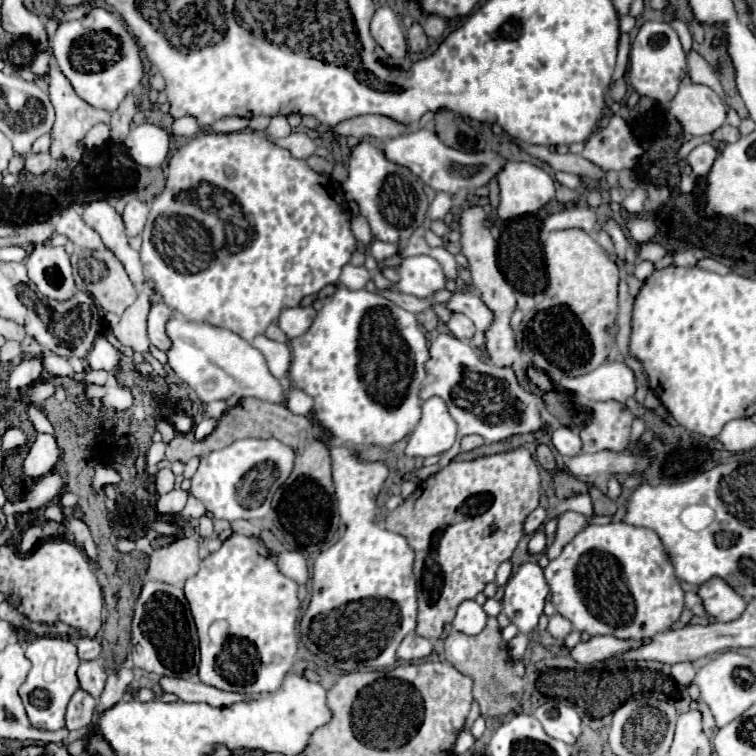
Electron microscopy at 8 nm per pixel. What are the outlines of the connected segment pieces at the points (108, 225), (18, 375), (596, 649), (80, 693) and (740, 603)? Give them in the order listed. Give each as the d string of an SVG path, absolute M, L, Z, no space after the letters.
M104 200L104 202L92 202L92 204L84 206L84 220L86 220L88 226L92 226L100 234L102 242L112 252L116 252L116 258L124 264L132 282L142 284L146 280L146 274L144 274L144 268L140 264L138 252L130 248L128 236L124 234L122 218L110 206L110 202Z
M40 352L24 356L24 360L12 370L12 374L8 378L8 388L17 391L28 388L32 382L38 380L42 370L44 370L44 366L42 366L42 354Z
M594 636L588 642L580 642L570 650L570 658L578 664L592 664L598 660L606 660L616 652L624 652L624 648L636 648L640 640L616 640L612 636Z
M76 690L70 704L68 704L68 712L66 712L66 728L74 734L82 734L88 730L92 716L94 716L94 708L96 708L96 700L84 692L84 690Z
M710 580L708 584L702 584L698 588L698 596L704 600L708 616L716 618L718 622L732 622L746 610L746 600L728 588L724 580Z

